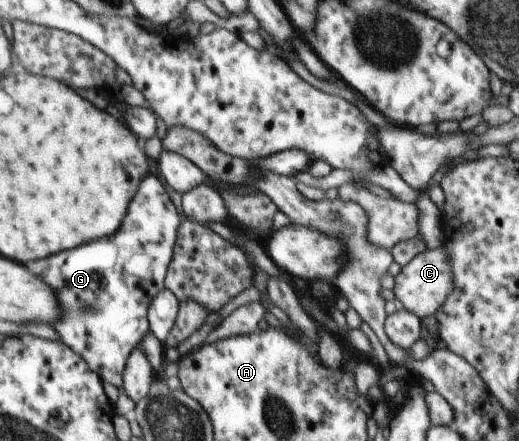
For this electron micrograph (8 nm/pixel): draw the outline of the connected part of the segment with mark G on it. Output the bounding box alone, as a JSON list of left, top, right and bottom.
[29,175,182,420]

